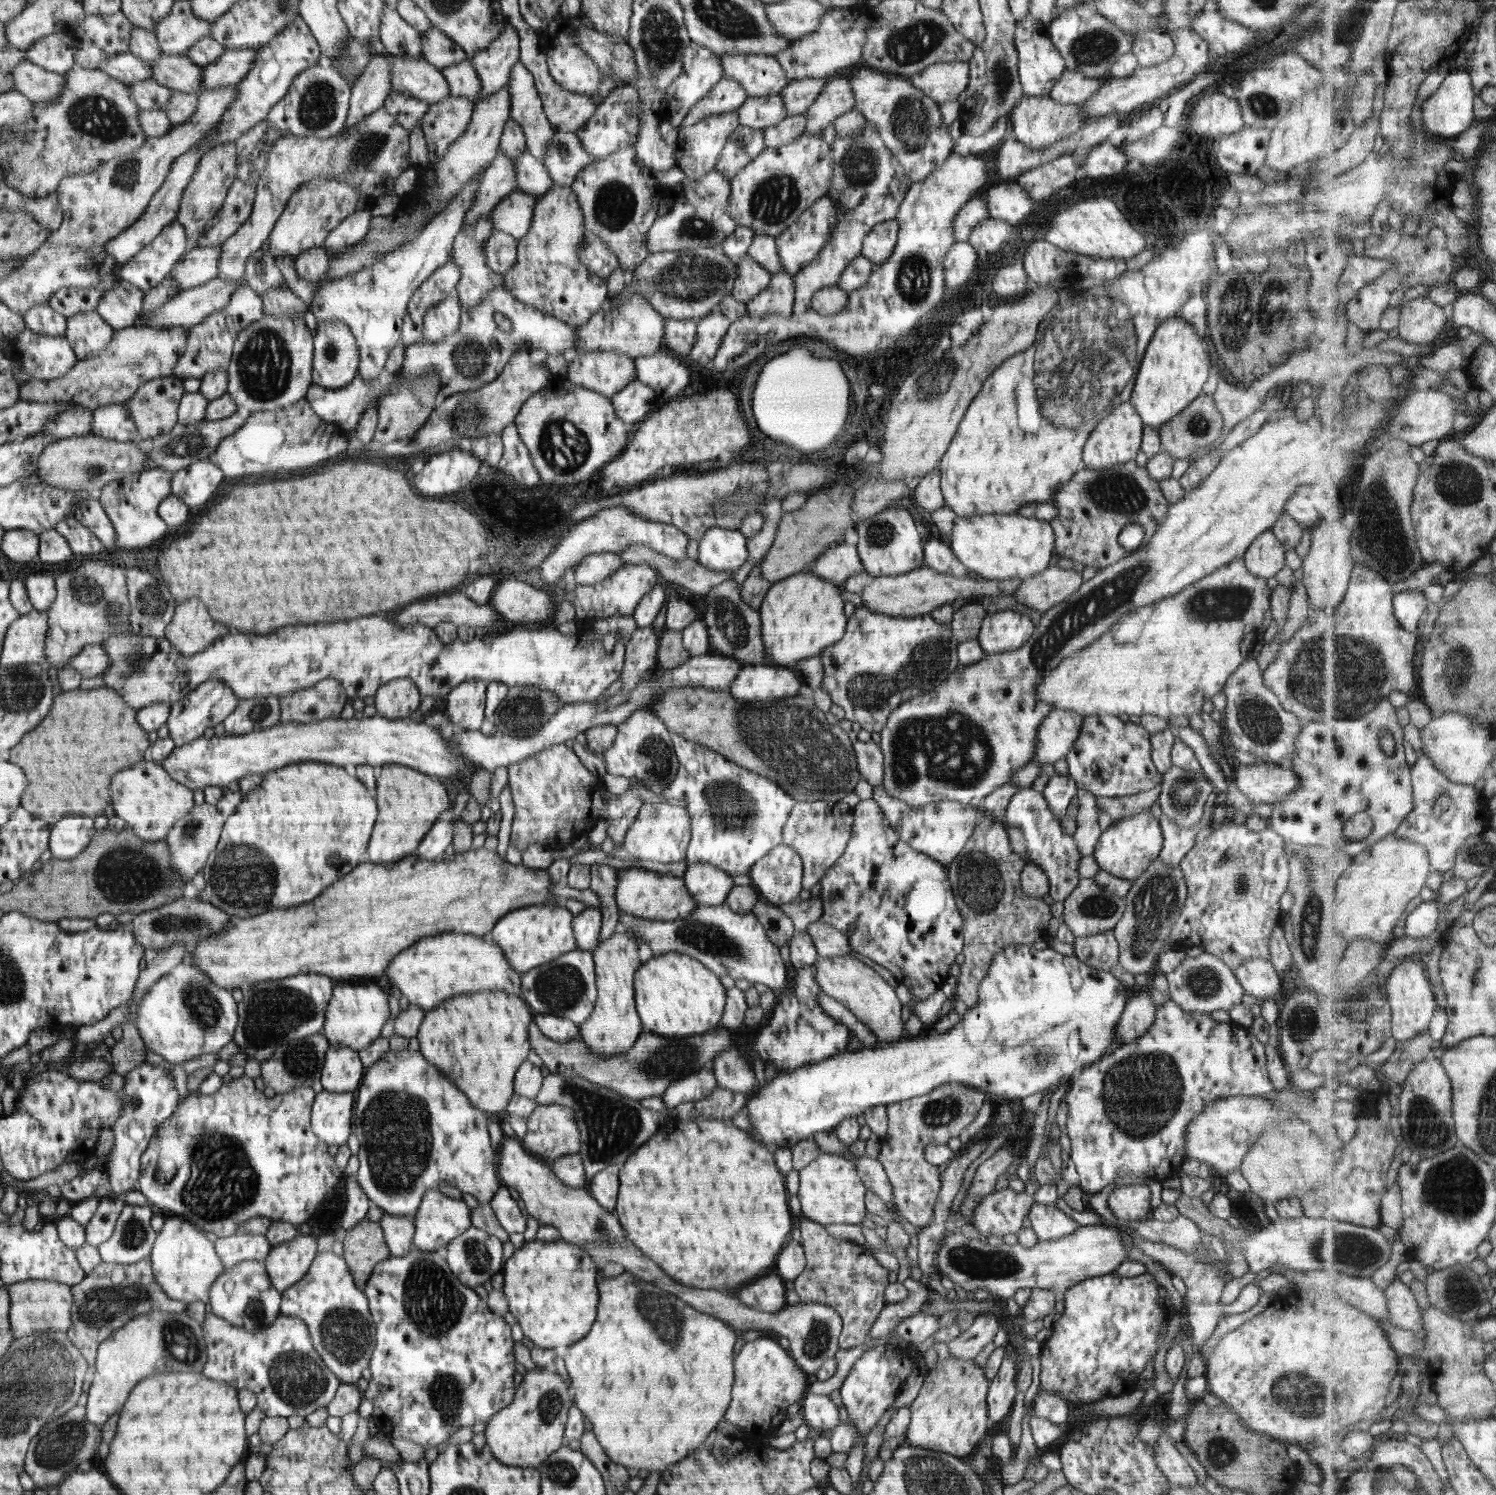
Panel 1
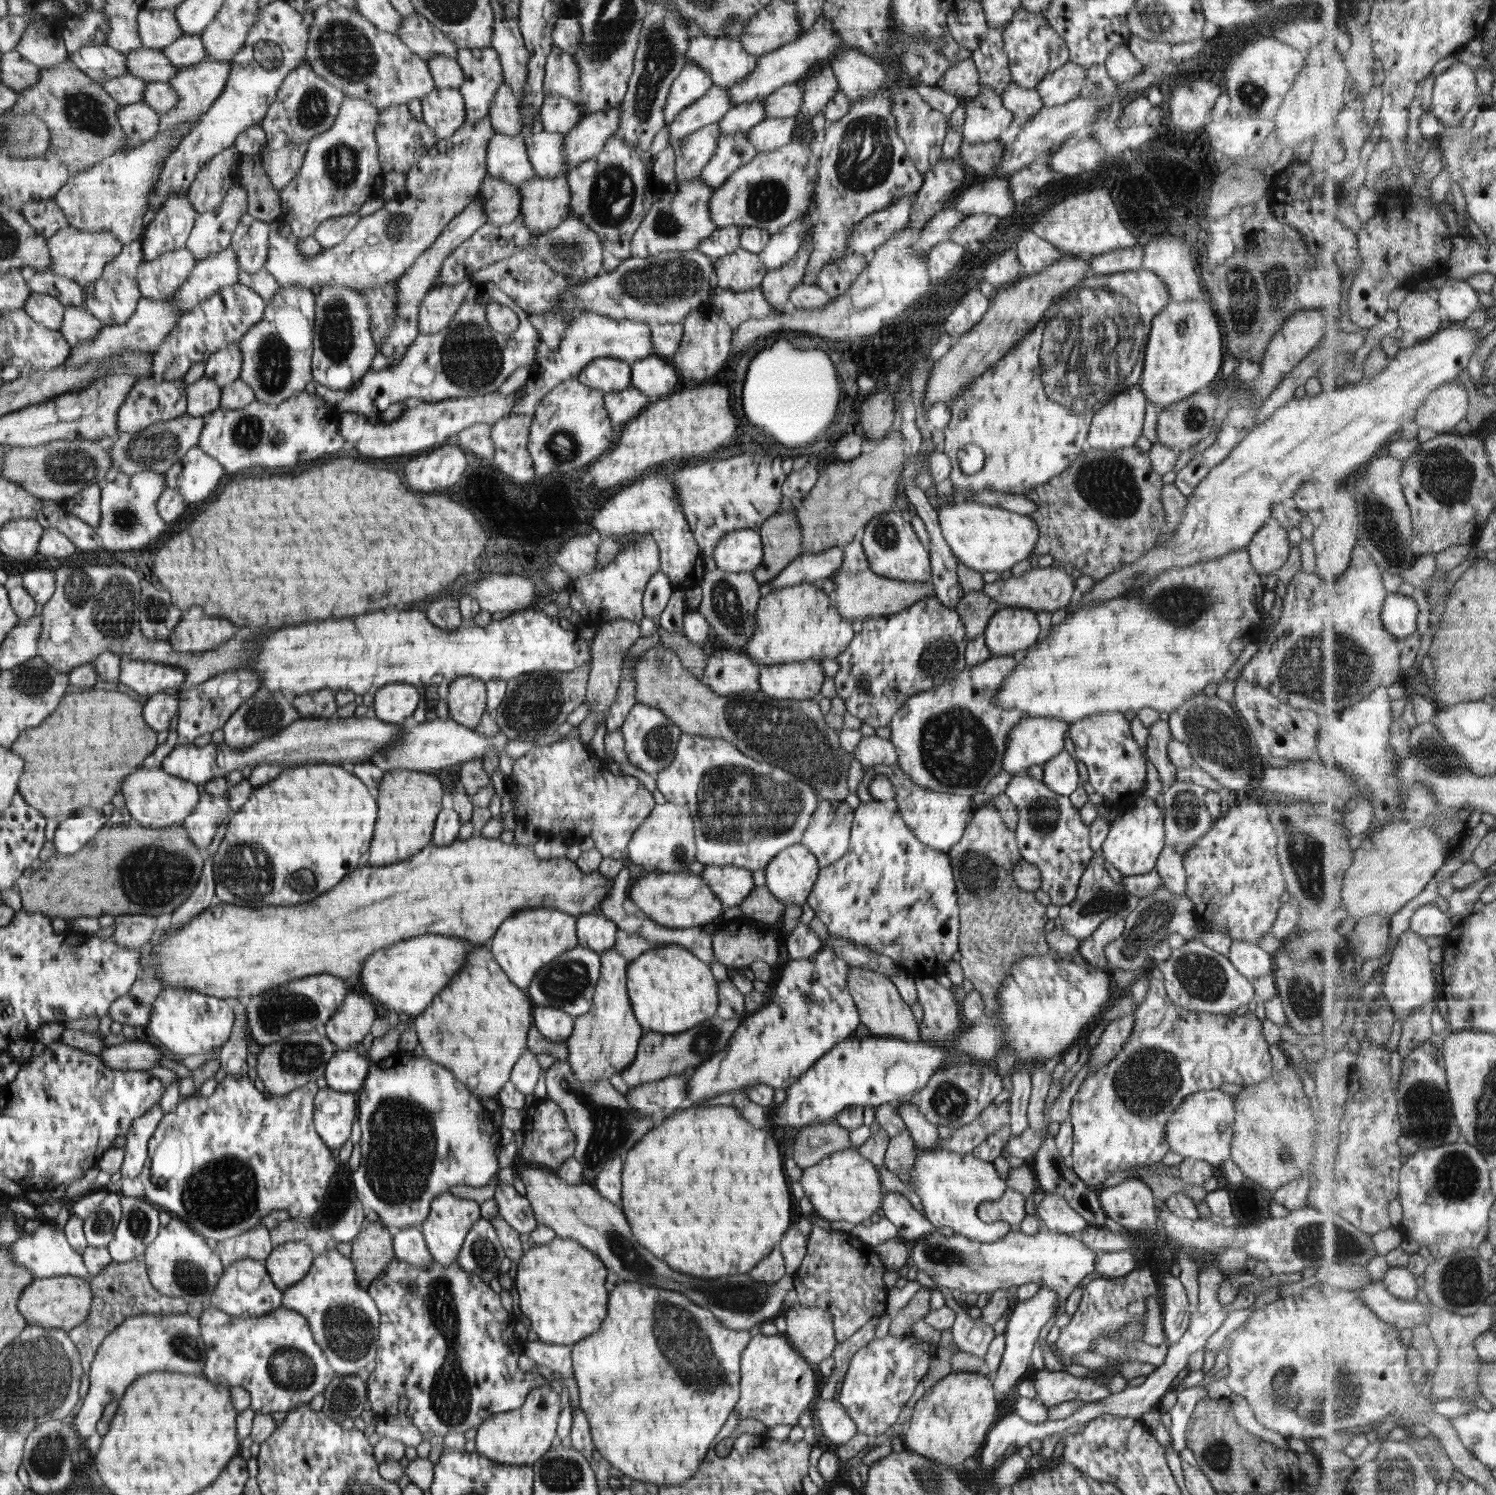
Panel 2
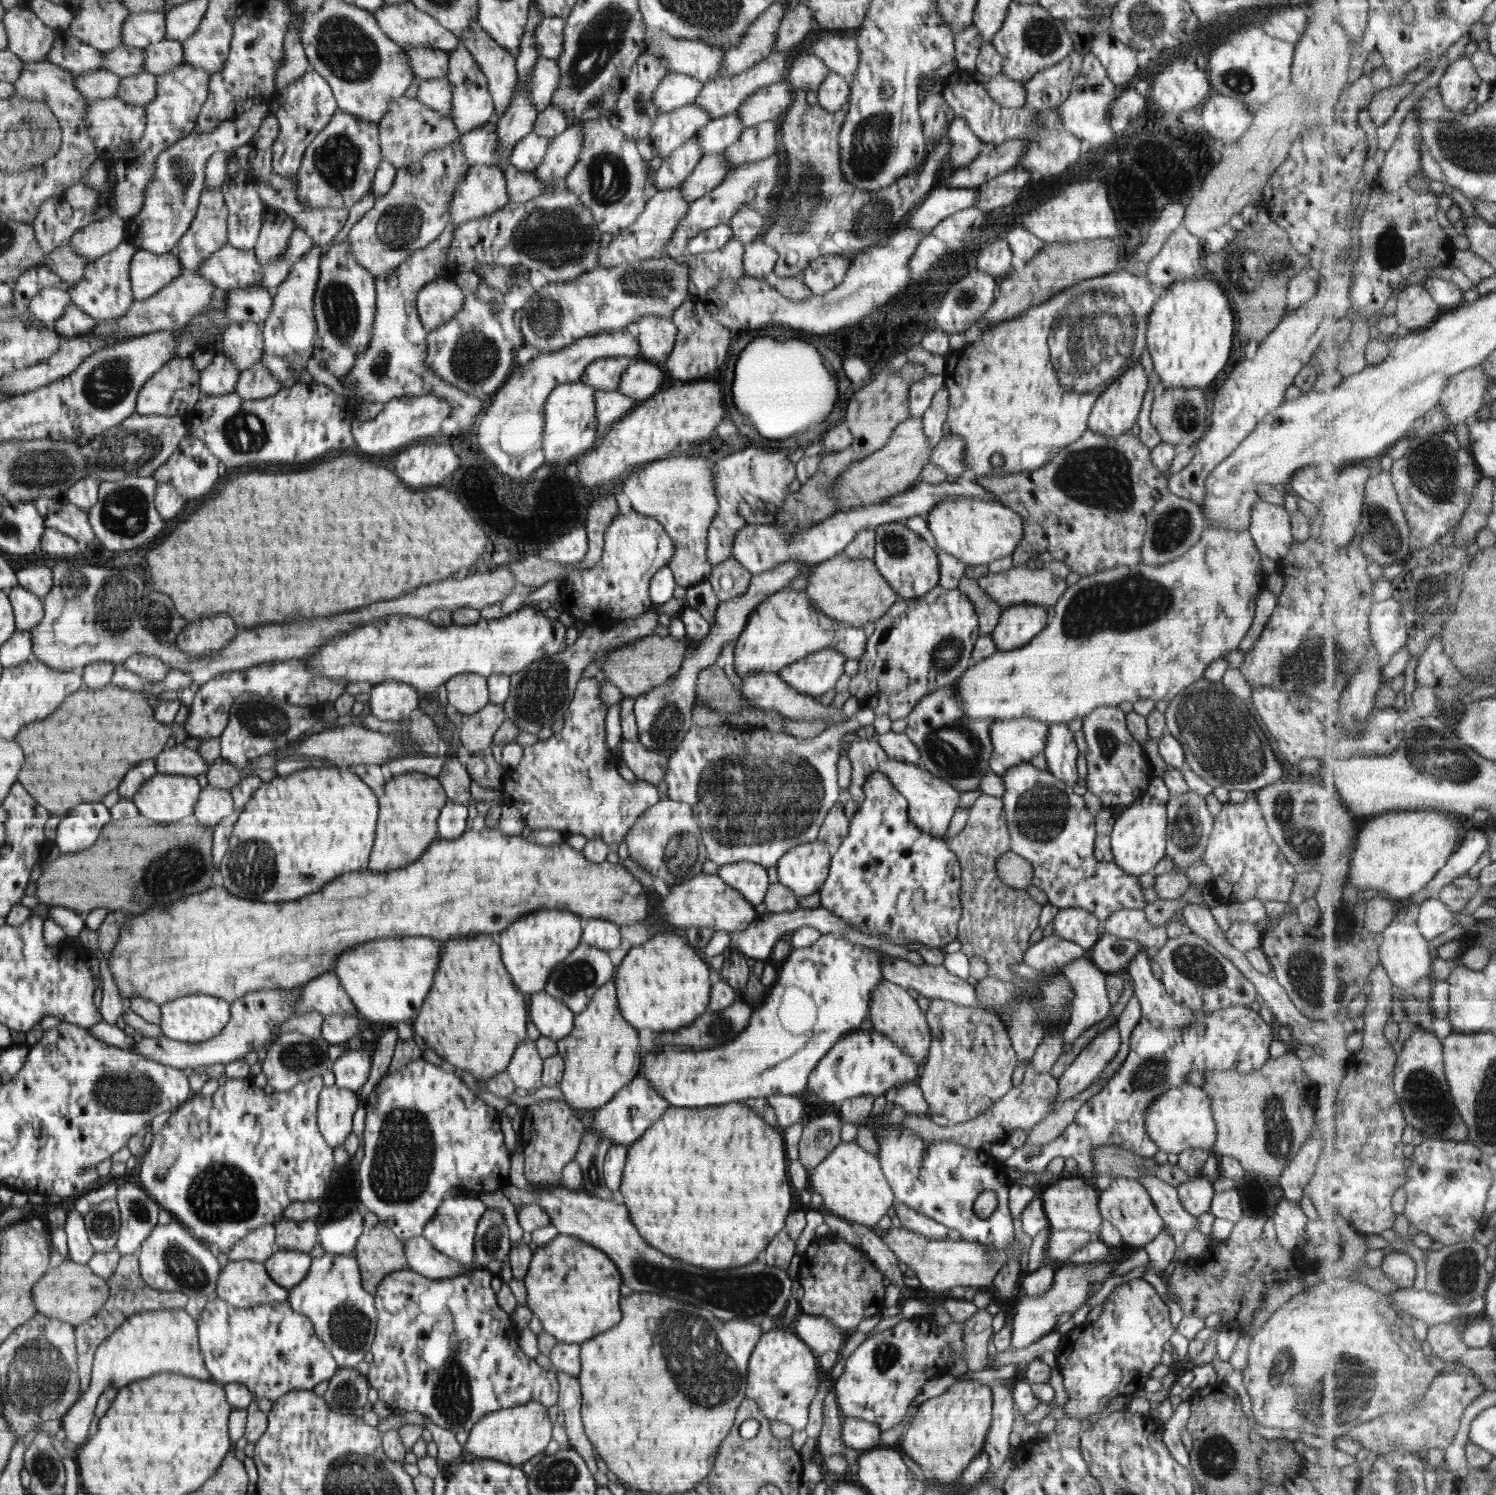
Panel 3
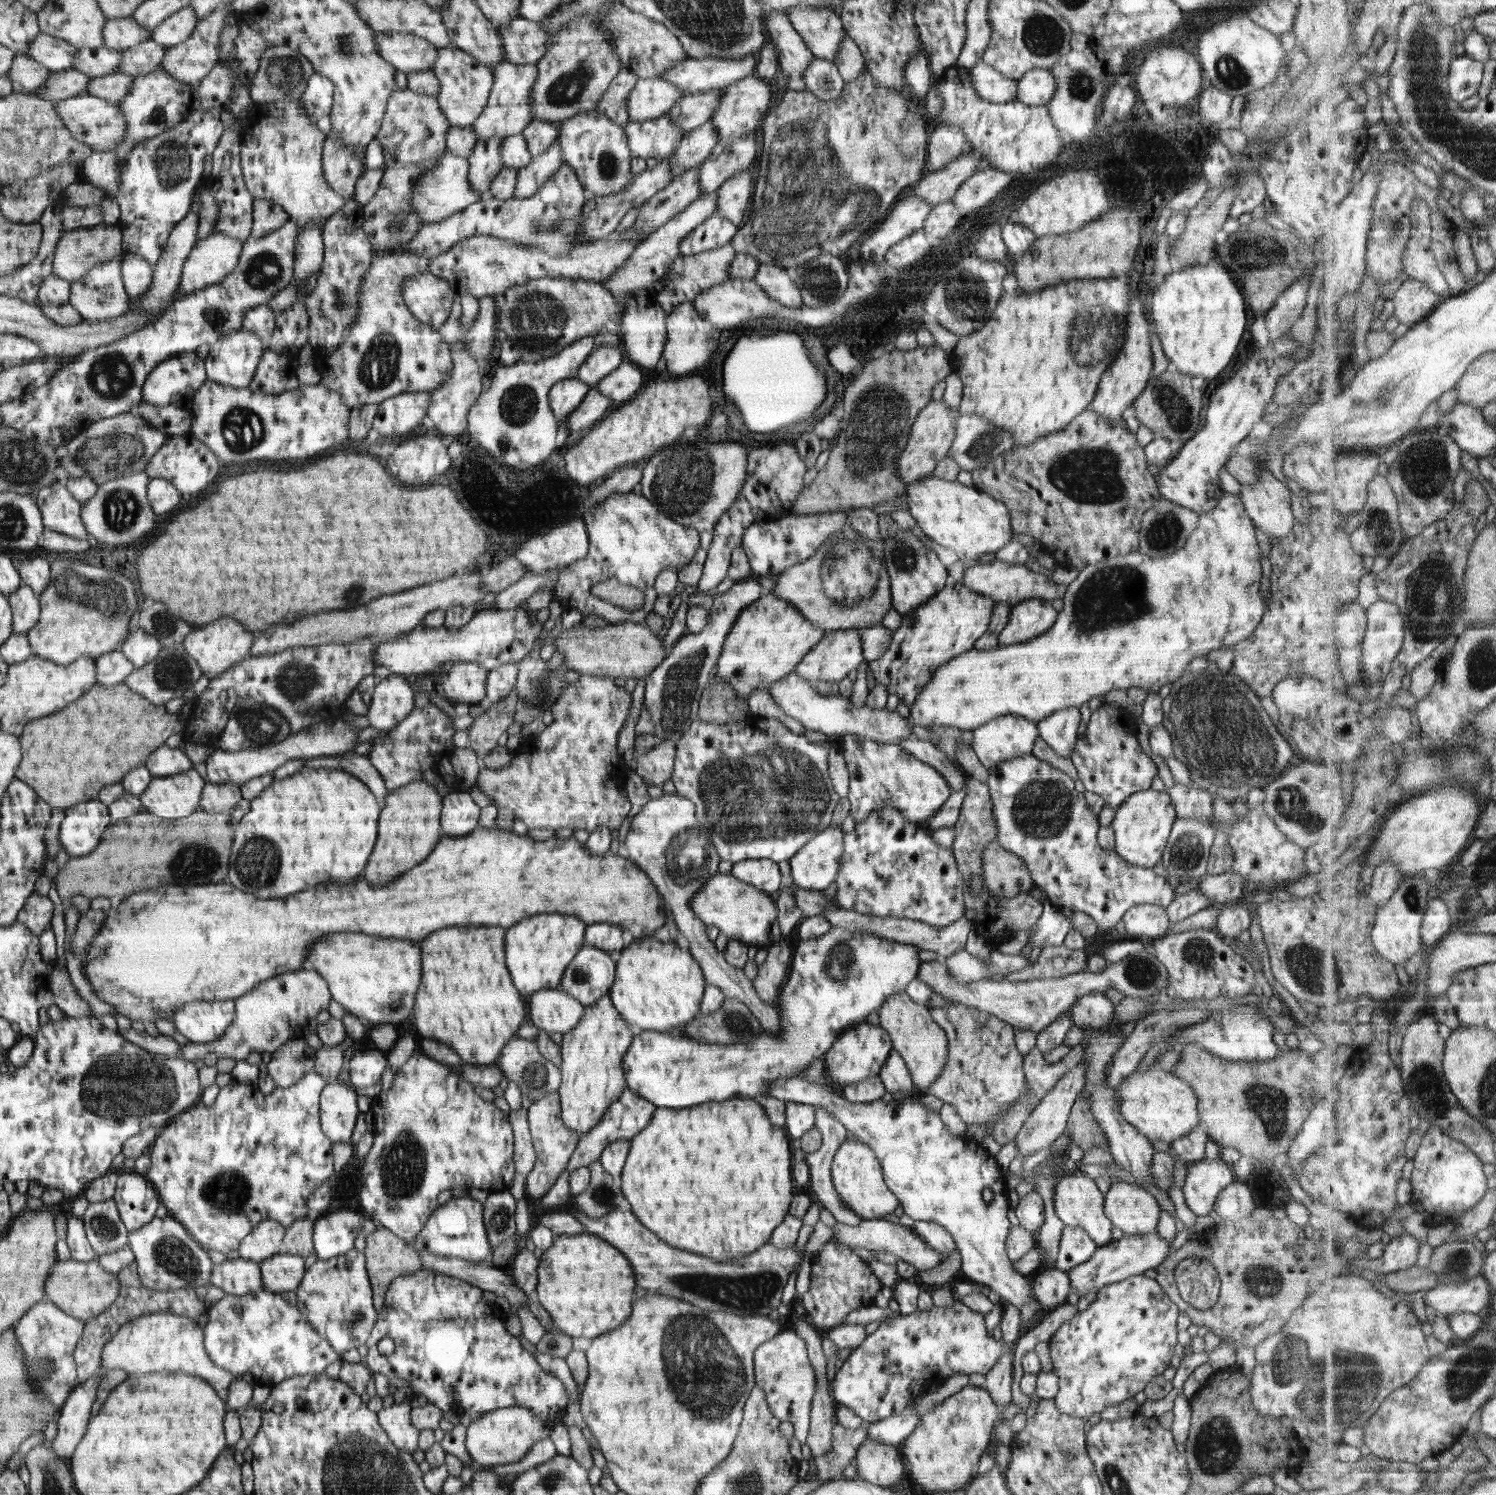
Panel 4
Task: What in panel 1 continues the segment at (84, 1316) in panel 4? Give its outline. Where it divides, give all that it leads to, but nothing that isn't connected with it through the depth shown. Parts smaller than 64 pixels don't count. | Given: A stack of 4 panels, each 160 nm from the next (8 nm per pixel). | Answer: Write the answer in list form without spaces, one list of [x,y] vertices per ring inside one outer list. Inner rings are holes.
[[[28,1280],[5,1285],[5,1287],[9,1292],[9,1296],[12,1298],[12,1306],[9,1308],[9,1321],[10,1324],[12,1324],[14,1339],[38,1332],[64,1332],[70,1328],[70,1325],[72,1324],[72,1321],[70,1321],[70,1309],[73,1307],[73,1293],[70,1285],[54,1282],[52,1280]]]

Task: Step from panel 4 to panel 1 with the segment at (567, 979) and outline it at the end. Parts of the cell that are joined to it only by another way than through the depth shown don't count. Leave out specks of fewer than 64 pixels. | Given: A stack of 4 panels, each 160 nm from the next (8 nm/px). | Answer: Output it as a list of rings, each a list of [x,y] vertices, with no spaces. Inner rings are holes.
[[[577,948],[562,956],[533,968],[521,976],[521,998],[527,1004],[533,1014],[555,1014],[572,1023],[580,1025],[592,1015],[596,1005],[597,986],[595,964],[591,951]]]

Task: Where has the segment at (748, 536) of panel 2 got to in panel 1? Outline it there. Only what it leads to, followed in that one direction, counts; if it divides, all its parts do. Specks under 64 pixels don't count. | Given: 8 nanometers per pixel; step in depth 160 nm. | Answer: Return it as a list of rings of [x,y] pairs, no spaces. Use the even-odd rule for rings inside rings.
[[[710,528],[699,542],[699,563],[714,572],[740,570],[748,560],[746,538],[738,530]]]

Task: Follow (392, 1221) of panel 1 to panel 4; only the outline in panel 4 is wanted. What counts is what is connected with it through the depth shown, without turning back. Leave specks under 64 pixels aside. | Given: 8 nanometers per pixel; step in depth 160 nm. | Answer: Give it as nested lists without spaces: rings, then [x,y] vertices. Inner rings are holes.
[[[420,1251],[421,1263],[425,1264],[424,1270],[433,1270],[444,1276],[469,1281],[470,1284],[493,1292],[498,1297],[506,1297],[511,1305],[522,1305],[528,1309],[526,1293],[510,1279],[505,1269],[495,1268],[489,1262],[474,1263],[458,1258],[440,1258],[428,1251]]]

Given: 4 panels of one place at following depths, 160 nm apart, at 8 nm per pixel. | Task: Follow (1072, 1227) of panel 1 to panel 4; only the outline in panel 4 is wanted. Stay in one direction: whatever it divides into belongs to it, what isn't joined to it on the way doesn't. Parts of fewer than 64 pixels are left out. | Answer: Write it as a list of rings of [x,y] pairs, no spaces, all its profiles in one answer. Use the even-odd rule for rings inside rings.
[[[1076,1173],[1061,1177],[1054,1189],[1054,1210],[1065,1226],[1079,1226],[1100,1247],[1112,1241],[1112,1221],[1105,1215],[1104,1195],[1090,1177]]]

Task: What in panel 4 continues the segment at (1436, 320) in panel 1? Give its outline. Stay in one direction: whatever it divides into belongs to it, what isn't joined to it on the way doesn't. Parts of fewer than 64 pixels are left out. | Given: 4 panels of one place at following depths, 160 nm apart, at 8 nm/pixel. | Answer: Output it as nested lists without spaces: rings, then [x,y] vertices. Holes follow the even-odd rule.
[[[1411,278],[1399,283],[1392,295],[1397,317],[1411,327],[1428,319],[1447,299],[1428,283]]]

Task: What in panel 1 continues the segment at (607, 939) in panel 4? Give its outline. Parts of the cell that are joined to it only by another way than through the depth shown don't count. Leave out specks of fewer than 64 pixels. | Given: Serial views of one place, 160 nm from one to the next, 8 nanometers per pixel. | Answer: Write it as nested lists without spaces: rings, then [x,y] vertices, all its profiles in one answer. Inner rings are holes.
[[[585,909],[571,922],[578,948],[593,951],[601,940],[603,914],[599,909]]]

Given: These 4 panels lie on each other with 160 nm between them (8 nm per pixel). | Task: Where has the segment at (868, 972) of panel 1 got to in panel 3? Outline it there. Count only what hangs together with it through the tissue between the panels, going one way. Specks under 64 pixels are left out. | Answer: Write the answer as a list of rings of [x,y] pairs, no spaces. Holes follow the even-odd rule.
[[[884,980],[872,992],[869,1014],[872,1025],[874,1025],[873,1029],[882,1032],[882,1035],[892,1040],[904,1054],[912,1056],[919,1064],[919,1068],[922,1069],[922,1066],[926,1064],[928,1054],[930,1054],[932,1035],[930,1035],[926,1016],[924,1012],[921,1012],[917,1000],[914,1000],[904,988]]]

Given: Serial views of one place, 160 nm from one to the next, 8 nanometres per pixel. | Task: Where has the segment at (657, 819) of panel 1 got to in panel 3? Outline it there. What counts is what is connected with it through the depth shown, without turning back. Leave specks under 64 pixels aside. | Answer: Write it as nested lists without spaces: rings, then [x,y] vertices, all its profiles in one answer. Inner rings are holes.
[[[660,800],[645,810],[628,831],[625,842],[629,858],[635,860],[650,874],[661,878],[669,887],[685,883],[702,873],[707,850],[692,807],[687,802]]]

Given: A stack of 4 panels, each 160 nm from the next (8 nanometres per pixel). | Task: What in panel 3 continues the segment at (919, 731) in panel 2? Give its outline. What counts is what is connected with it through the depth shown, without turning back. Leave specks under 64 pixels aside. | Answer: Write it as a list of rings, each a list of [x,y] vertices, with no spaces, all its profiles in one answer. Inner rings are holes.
[[[954,685],[940,687],[924,696],[906,719],[905,733],[919,750],[920,767],[950,784],[959,793],[979,790],[980,781],[991,770],[989,760],[993,746],[990,727],[994,719],[972,720],[965,717],[963,704],[957,697],[957,688]]]

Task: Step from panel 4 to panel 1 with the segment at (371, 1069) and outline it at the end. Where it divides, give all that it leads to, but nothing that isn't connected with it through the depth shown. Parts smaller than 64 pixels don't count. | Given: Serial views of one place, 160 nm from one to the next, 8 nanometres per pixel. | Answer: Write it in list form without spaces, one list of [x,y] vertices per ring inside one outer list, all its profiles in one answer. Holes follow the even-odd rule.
[[[330,1048],[321,1070],[323,1090],[334,1093],[356,1092],[365,1076],[358,1051]]]

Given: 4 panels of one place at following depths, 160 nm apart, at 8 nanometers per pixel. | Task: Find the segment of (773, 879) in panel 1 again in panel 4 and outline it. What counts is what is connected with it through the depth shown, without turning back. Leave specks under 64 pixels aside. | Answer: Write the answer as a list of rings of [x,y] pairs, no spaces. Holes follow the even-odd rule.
[[[831,824],[802,845],[789,860],[793,882],[806,890],[828,888],[838,874],[844,834],[839,826]]]

